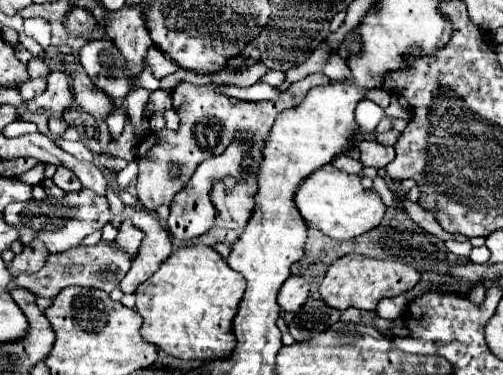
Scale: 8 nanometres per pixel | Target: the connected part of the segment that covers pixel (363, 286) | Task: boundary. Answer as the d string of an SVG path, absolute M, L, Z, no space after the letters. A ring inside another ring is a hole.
M346 255L328 267L326 277L320 285L320 297L338 311L344 311L348 307L374 311L380 299L398 297L410 291L418 281L420 281L420 273L406 263L380 261L364 255Z

